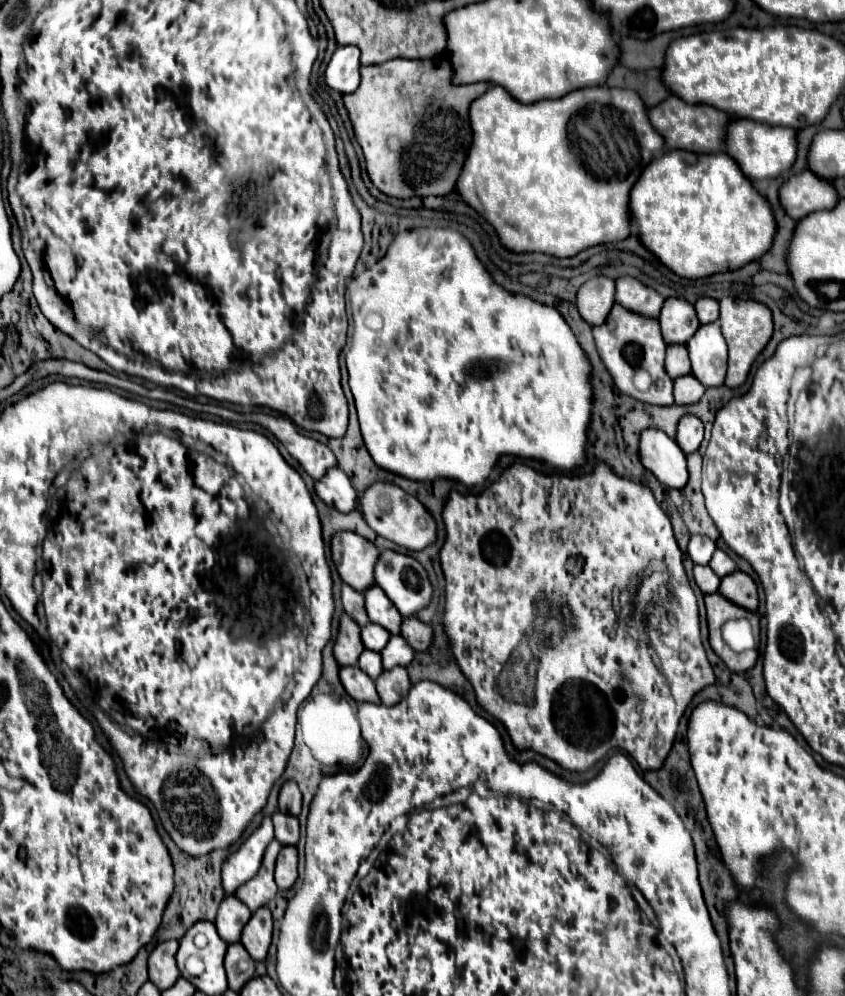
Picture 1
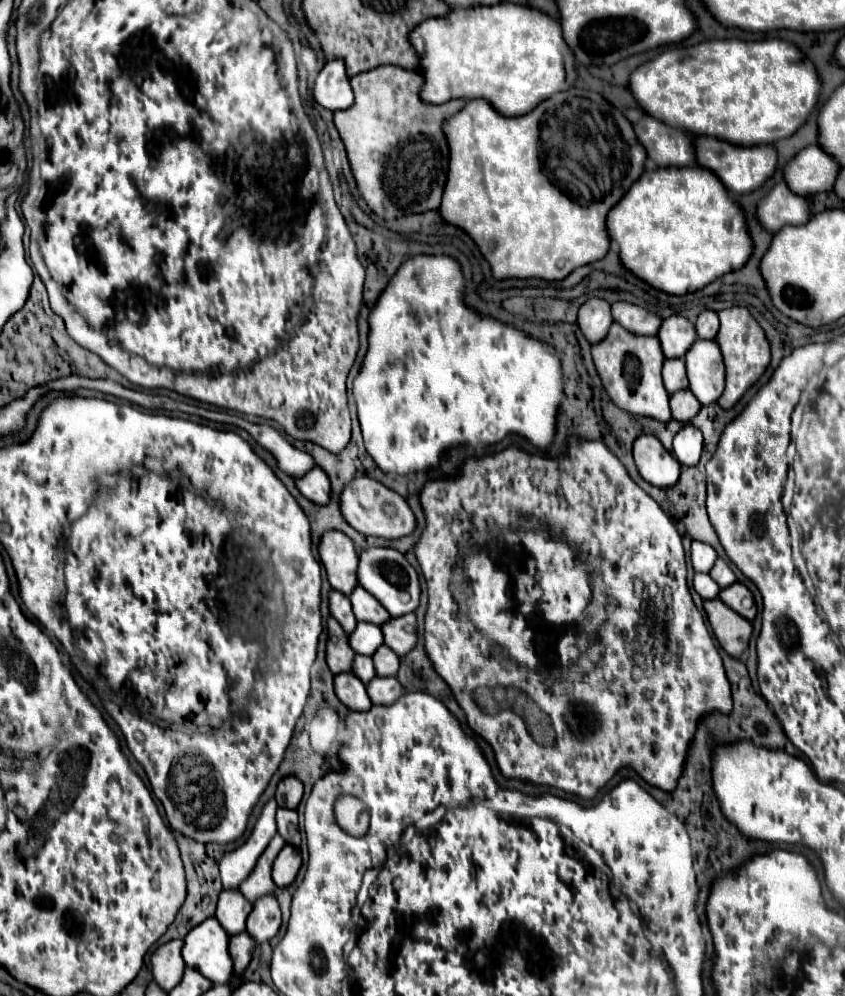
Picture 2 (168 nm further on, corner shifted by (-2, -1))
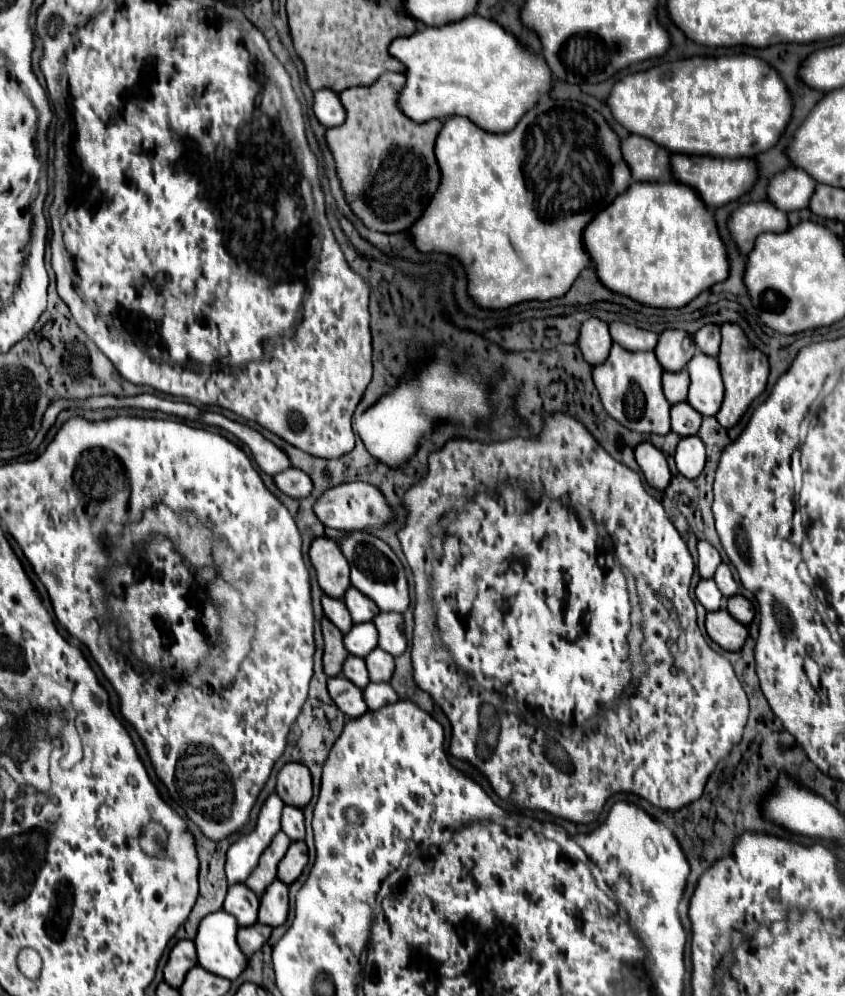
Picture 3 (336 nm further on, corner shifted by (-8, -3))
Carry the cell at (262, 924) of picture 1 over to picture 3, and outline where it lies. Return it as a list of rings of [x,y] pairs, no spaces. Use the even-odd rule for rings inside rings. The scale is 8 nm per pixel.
[[[273,881],[261,897],[257,923],[269,927],[281,927],[287,921],[287,885]]]

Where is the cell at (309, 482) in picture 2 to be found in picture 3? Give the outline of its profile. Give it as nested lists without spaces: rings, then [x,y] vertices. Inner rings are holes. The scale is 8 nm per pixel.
[[[287,469],[279,475],[275,475],[275,485],[289,497],[305,499],[313,493],[313,481],[309,481],[307,473],[301,473],[299,469]]]

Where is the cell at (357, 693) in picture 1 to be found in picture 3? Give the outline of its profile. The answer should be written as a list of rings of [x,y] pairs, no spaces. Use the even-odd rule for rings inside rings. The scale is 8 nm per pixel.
[[[333,677],[327,681],[327,689],[335,705],[349,717],[361,717],[367,713],[367,705],[363,699],[363,691],[357,689],[347,677]]]

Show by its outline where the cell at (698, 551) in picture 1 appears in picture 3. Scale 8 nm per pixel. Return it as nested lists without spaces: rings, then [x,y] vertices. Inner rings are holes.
[[[699,541],[697,549],[699,549],[699,561],[697,561],[699,575],[701,575],[703,579],[709,579],[709,577],[715,575],[717,567],[719,567],[719,563],[721,563],[719,551],[717,551],[713,545],[705,543],[705,541]]]

